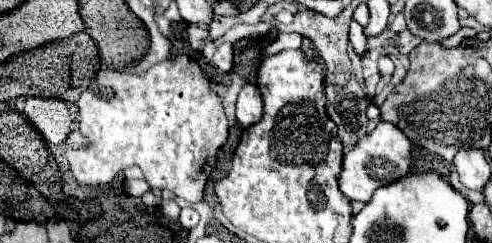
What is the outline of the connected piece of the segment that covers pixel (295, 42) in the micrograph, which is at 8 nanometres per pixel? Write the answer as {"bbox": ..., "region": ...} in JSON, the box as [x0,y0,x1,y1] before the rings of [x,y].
{"bbox":[265,33,301,53],"region":[[[281,33],[275,43],[271,45],[271,51],[265,51],[265,53],[279,53],[283,49],[299,49],[301,47],[301,35],[299,33]]]}

